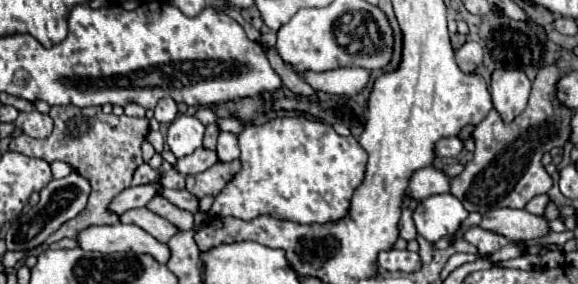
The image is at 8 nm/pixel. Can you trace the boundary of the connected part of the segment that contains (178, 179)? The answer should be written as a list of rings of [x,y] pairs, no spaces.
[[[163,163],[161,165],[161,185],[165,189],[185,189],[185,177],[181,173],[177,173],[171,163]]]

